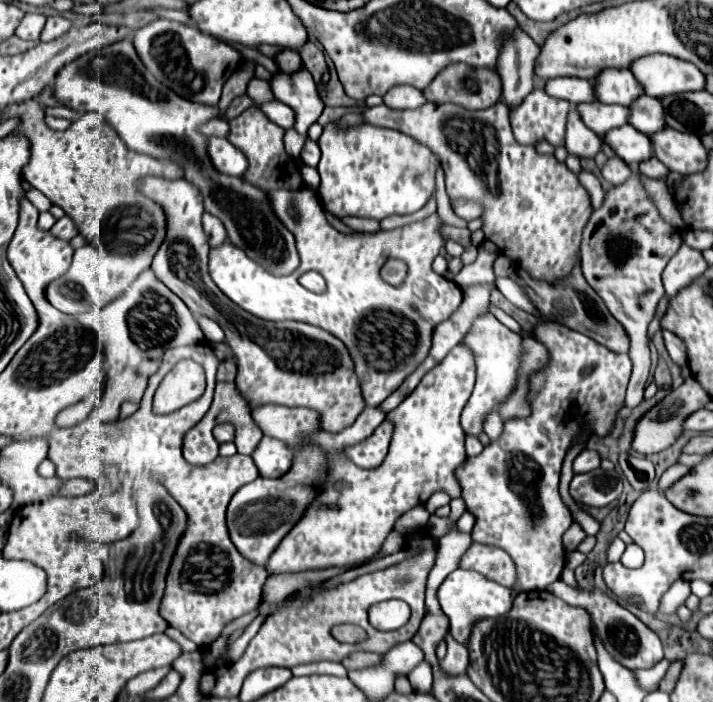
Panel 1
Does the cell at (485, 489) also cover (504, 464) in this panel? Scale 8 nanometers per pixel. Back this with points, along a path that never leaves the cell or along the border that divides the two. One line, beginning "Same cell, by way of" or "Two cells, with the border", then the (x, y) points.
Same cell, by way of (500, 479)

